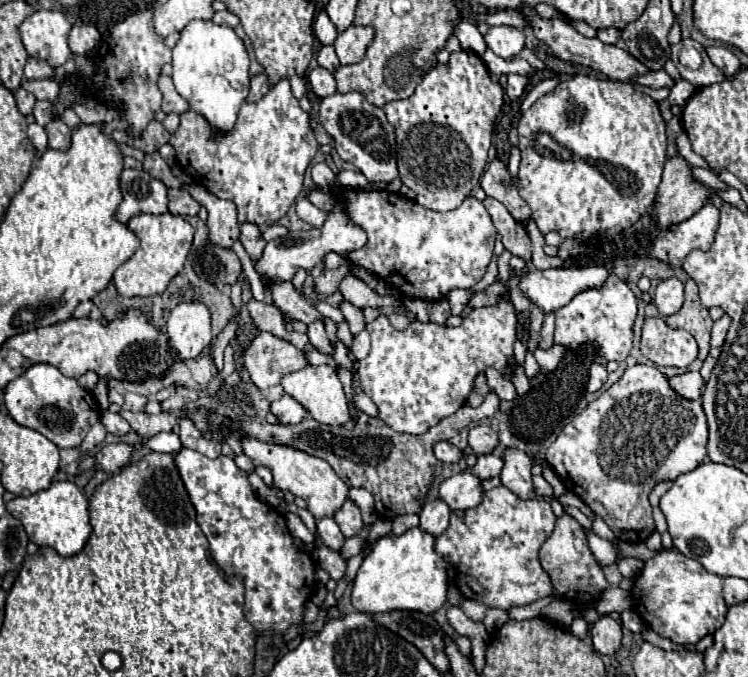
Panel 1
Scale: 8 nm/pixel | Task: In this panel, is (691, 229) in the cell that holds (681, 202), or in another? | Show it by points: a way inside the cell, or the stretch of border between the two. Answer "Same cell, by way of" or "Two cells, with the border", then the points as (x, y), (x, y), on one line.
Two cells, with the border (662, 231), (674, 224), (681, 224), (689, 220), (709, 201)

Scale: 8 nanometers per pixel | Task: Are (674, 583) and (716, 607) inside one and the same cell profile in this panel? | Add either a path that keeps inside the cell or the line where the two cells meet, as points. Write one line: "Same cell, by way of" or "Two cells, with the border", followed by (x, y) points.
Same cell, by way of (696, 593)

